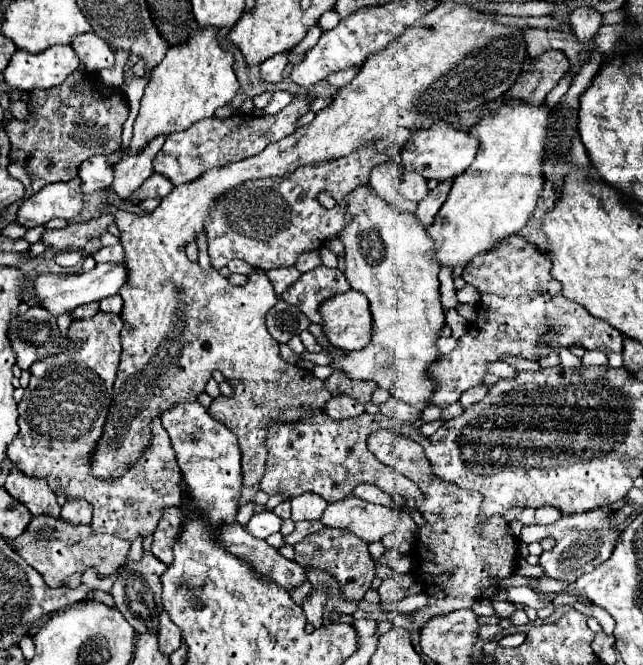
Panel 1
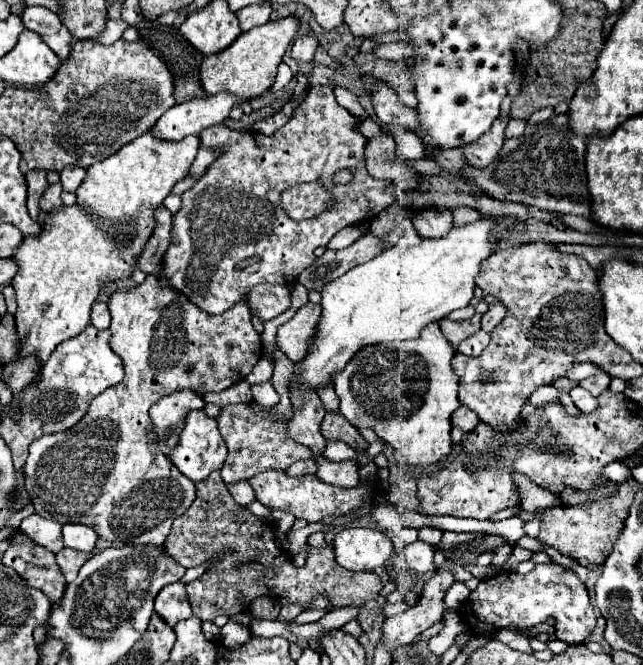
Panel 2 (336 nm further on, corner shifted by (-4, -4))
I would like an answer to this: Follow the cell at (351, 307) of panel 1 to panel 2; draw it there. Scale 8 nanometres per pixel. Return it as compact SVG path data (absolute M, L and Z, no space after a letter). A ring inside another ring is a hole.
M307 302L303 308L297 310L297 314L289 322L279 326L277 346L293 362L301 362L309 354L309 342L315 336L319 324L319 312L321 312L321 304Z

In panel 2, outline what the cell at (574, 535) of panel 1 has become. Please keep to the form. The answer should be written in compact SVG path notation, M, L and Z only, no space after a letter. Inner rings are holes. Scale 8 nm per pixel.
M555 560L537 564L525 576L517 572L503 572L479 582L479 586L469 594L469 600L461 604L459 614L471 634L489 634L493 628L501 626L527 628L553 620L557 638L567 644L581 644L595 628L595 614L589 604L585 582Z

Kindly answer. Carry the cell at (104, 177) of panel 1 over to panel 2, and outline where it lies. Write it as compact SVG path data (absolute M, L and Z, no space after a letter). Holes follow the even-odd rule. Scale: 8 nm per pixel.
M69 166L61 170L61 186L65 192L75 192L79 188L79 184L85 178L85 168L79 166Z

